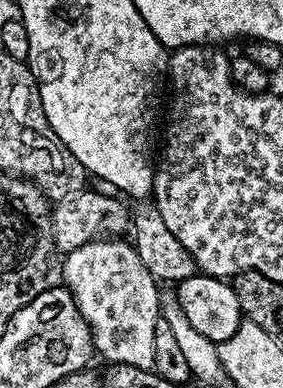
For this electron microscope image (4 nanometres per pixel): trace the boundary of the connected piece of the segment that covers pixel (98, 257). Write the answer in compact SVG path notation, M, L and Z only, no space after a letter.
M96 239L77 247L62 258L63 281L66 288L75 296L81 315L91 328L93 349L107 360L116 365L132 365L138 369L154 370L153 363L153 331L155 322L160 320L159 294L160 286L145 263L137 255L134 244L125 243L123 239Z

